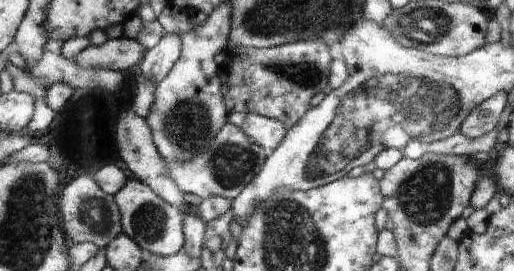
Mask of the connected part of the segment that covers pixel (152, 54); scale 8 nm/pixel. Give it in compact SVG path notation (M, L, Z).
M166 32L154 48L145 52L138 70L144 77L160 82L172 70L180 56L181 48L179 35Z

